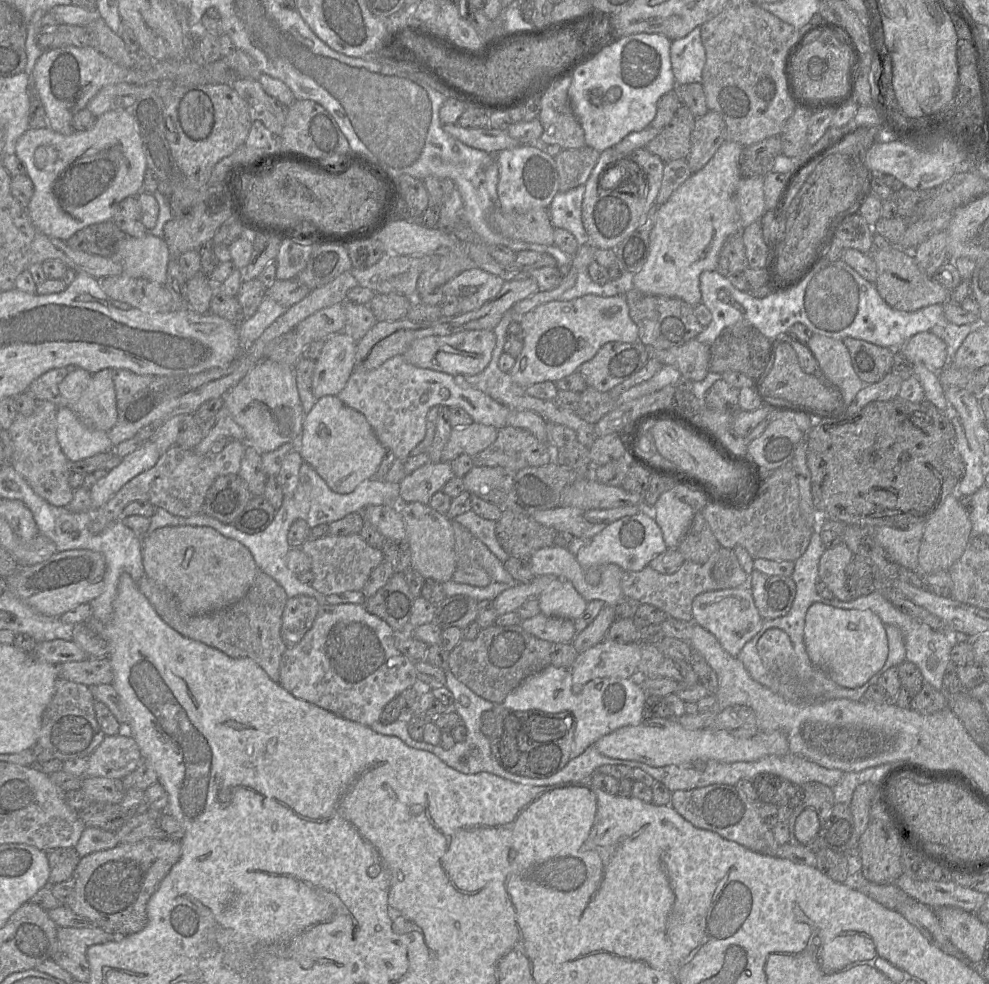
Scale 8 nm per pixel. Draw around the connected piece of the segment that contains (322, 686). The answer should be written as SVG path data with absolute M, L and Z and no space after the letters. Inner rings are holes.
M320 605L315 621L299 643L288 647L280 663L279 684L294 697L315 704L344 719L372 726L379 722L385 706L417 682L415 663L396 647L396 633L364 605Z

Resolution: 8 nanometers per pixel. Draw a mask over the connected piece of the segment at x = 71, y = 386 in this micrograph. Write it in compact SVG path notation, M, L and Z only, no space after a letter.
M77 368L68 373L59 384L59 392L65 400L65 407L72 410L89 426L106 432L115 425L118 419L116 393L111 370L102 369L96 373L90 373L84 369Z

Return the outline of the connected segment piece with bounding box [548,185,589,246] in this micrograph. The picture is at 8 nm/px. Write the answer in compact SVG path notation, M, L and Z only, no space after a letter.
M579 185L566 192L558 192L548 207L550 221L554 228L569 231L579 246L589 243L589 236L582 223L582 201L585 185Z

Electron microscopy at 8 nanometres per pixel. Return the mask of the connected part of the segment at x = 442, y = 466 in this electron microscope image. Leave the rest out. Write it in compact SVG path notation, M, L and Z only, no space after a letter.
M428 462L406 476L400 483L401 503L428 505L432 496L454 477L449 462Z

